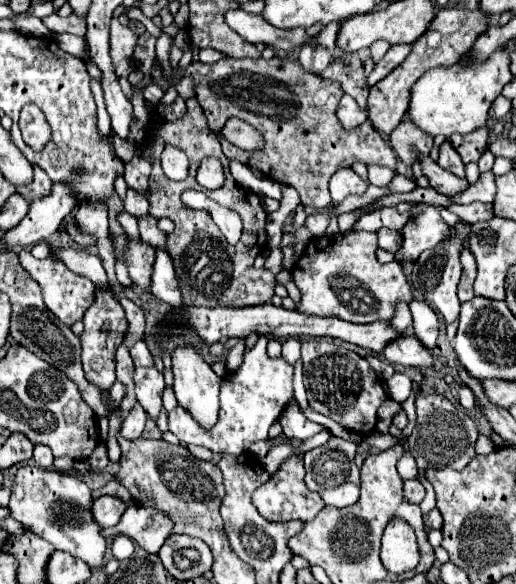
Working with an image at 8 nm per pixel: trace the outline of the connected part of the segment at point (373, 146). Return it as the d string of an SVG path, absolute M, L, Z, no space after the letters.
M278 56L264 60L264 58L224 58L216 64L202 64L202 62L192 62L186 70L184 76L192 74L196 82L196 98L208 118L208 124L212 130L220 130L224 122L232 116L246 120L252 124L266 140L264 150L260 152L244 152L230 144L228 140L222 138L222 148L224 154L232 160L238 160L246 166L250 166L254 172L262 174L264 178L270 178L280 184L288 184L298 190L300 200L308 208L318 208L324 210L332 204L328 182L334 172L340 168L348 168L354 162L364 162L364 164L378 164L378 166L388 166L390 170L396 172L396 154L392 152L392 146L366 122L356 132L344 132L340 128L340 120L336 118L337 105L344 95L338 82L326 80L318 74L302 72L302 68L296 62L282 60Z

